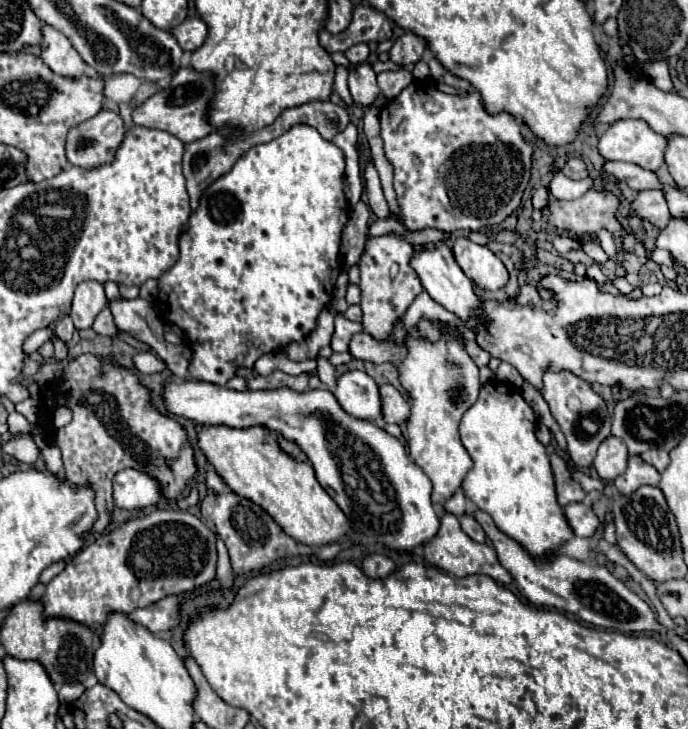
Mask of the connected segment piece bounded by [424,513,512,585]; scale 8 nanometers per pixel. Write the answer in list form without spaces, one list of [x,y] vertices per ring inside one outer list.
[[[444,513],[440,517],[440,529],[438,529],[438,533],[428,543],[424,543],[424,559],[430,565],[434,565],[434,567],[438,567],[438,569],[442,569],[446,573],[452,573],[456,577],[466,577],[466,575],[482,573],[482,575],[488,575],[488,577],[496,579],[502,585],[508,585],[512,581],[512,575],[500,565],[494,547],[488,545],[488,543],[476,543],[476,541],[472,541],[460,529],[458,517],[452,515],[452,513]]]

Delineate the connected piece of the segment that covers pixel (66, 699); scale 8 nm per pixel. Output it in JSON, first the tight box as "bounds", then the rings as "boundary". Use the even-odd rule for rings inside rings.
{"bounds":[58,683,84,706],"boundary":[[[65,683],[58,691],[58,697],[60,697],[60,703],[65,706],[70,706],[72,701],[76,701],[84,691],[84,685]]]}

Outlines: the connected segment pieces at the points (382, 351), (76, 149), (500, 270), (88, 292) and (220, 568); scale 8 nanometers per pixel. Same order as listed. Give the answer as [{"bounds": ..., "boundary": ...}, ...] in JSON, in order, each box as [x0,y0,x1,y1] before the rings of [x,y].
[{"bounds":[350,333,408,365],"boundary":[[[356,333],[350,343],[350,353],[362,361],[400,365],[408,349],[404,343],[398,343],[394,335],[386,339],[374,339],[370,333]]]},{"bounds":[66,109,124,167],"boundary":[[[102,109],[92,119],[76,125],[68,133],[66,157],[76,167],[96,167],[96,163],[112,163],[112,155],[124,139],[124,123],[118,113]]]},{"bounds":[452,237,508,291],"boundary":[[[462,237],[462,239],[454,241],[452,251],[454,251],[454,257],[456,257],[460,269],[480,289],[498,291],[508,283],[508,271],[506,271],[504,263],[488,247],[476,245],[470,239]]]},{"bounds":[72,281,108,329],"boundary":[[[84,281],[76,287],[72,301],[72,321],[78,329],[90,329],[96,315],[108,305],[104,287],[98,281]]]},{"bounds":[216,535,233,588],"boundary":[[[216,535],[216,550],[218,554],[216,577],[226,588],[231,588],[233,585],[232,568],[228,550],[224,545],[224,542],[220,539],[219,535]]]}]

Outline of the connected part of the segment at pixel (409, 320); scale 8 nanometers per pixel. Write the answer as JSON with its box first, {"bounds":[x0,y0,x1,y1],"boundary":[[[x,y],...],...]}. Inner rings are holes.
{"bounds":[404,291,462,329],"boundary":[[[422,291],[422,293],[414,299],[414,303],[408,307],[408,311],[404,313],[404,325],[406,325],[406,329],[412,329],[422,317],[448,321],[450,325],[462,325],[462,321],[460,321],[454,313],[444,311],[444,307],[440,307],[426,291]]]}

